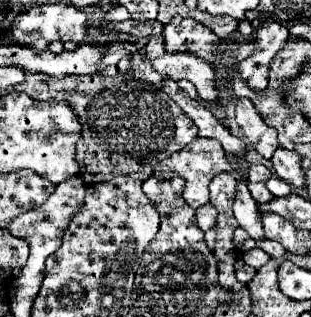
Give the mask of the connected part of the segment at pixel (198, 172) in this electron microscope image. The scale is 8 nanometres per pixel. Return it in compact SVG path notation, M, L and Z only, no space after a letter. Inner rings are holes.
M196 138L188 146L184 146L182 150L178 150L172 156L168 156L166 160L158 162L154 166L154 174L152 176L160 178L160 180L172 178L172 176L184 176L186 186L184 186L182 198L186 200L186 204L190 208L200 208L200 206L208 204L208 184L220 172L236 172L234 158L228 156L224 152L224 148L220 146L220 142L216 142L214 138Z

